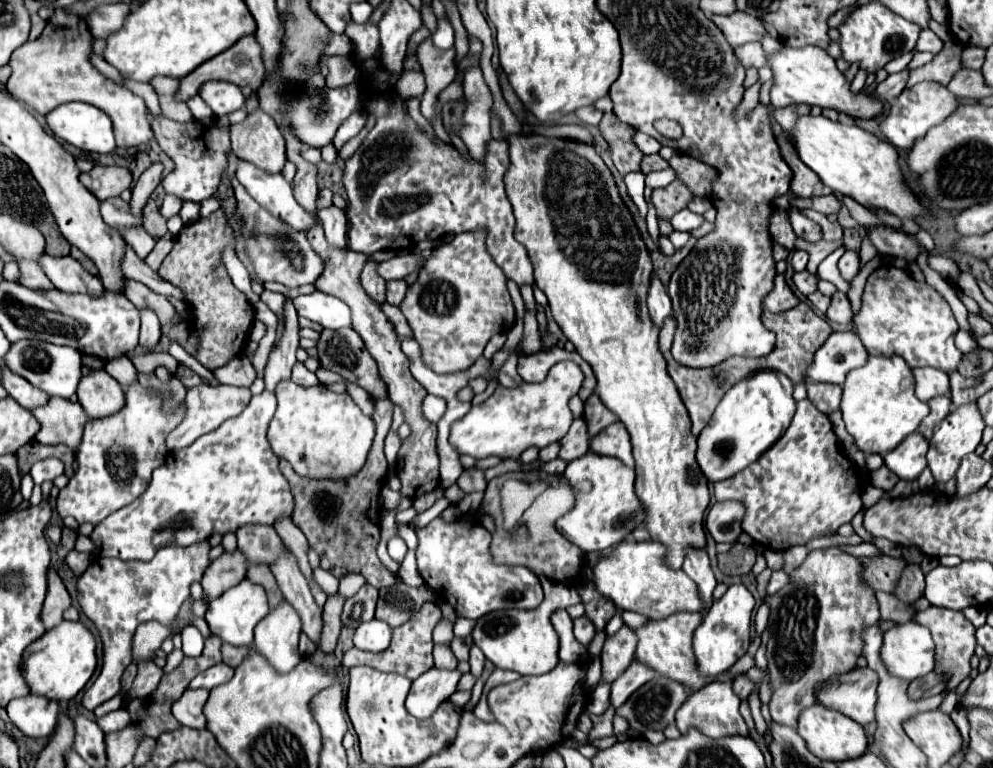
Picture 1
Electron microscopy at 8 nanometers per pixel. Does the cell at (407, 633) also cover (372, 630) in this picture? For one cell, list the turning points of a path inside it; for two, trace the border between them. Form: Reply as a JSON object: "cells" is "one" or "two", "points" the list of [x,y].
{"cells":"two","points":[[354,646],[363,651],[381,653],[391,644],[393,629]]}

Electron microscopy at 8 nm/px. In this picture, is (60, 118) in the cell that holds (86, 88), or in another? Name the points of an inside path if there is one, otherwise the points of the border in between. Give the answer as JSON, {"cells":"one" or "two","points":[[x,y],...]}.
{"cells":"two","points":[[44,118],[51,111],[59,107],[59,105],[64,105],[65,103],[81,102],[94,105],[102,109],[111,118],[117,149]]}

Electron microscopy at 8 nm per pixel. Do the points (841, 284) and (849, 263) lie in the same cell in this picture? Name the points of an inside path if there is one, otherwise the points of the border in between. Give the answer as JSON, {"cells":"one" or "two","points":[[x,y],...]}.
{"cells":"two","points":[[847,250],[845,251],[845,254],[841,257],[841,259],[839,259],[838,266],[843,279],[845,279],[845,281],[850,282]]}

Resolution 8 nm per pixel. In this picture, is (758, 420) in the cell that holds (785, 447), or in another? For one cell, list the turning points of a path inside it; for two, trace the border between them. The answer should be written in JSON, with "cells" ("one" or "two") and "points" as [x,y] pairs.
{"cells":"two","points":[[736,475],[739,471],[743,471],[745,467],[759,459],[763,453],[766,453],[785,434],[795,416],[796,402]]}

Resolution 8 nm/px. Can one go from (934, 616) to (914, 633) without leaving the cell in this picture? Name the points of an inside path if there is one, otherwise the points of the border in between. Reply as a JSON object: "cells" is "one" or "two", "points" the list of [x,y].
{"cells":"two","points":[[915,621],[927,627],[927,629],[931,632],[935,644],[936,655],[936,667],[934,668],[934,670]]}

